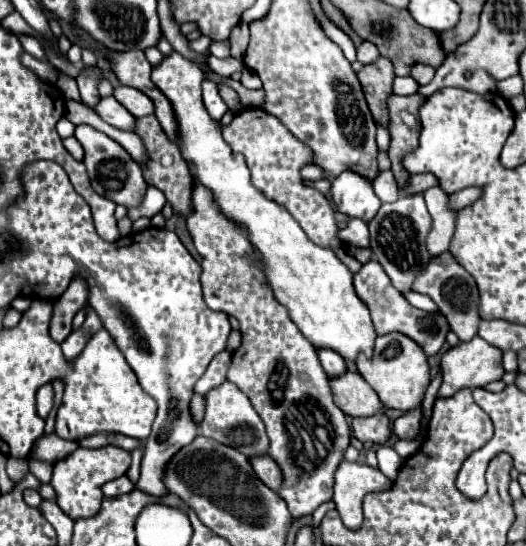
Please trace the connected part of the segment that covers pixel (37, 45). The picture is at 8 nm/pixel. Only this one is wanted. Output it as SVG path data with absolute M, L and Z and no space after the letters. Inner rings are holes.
M17 34L17 38L21 40L21 46L23 46L25 52L29 52L33 58L49 64L49 60L45 58L45 50L43 50L43 46L41 46L41 42L39 42L37 38L29 38L29 36L25 36L25 34L23 34L23 36Z

